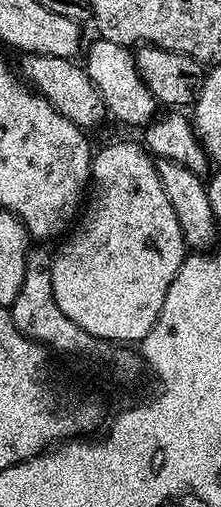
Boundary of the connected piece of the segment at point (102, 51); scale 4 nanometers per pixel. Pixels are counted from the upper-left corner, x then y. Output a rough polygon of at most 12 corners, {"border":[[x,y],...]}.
{"border":[[114,40],[87,43],[82,65],[105,111],[147,126],[158,103],[135,53]]}

